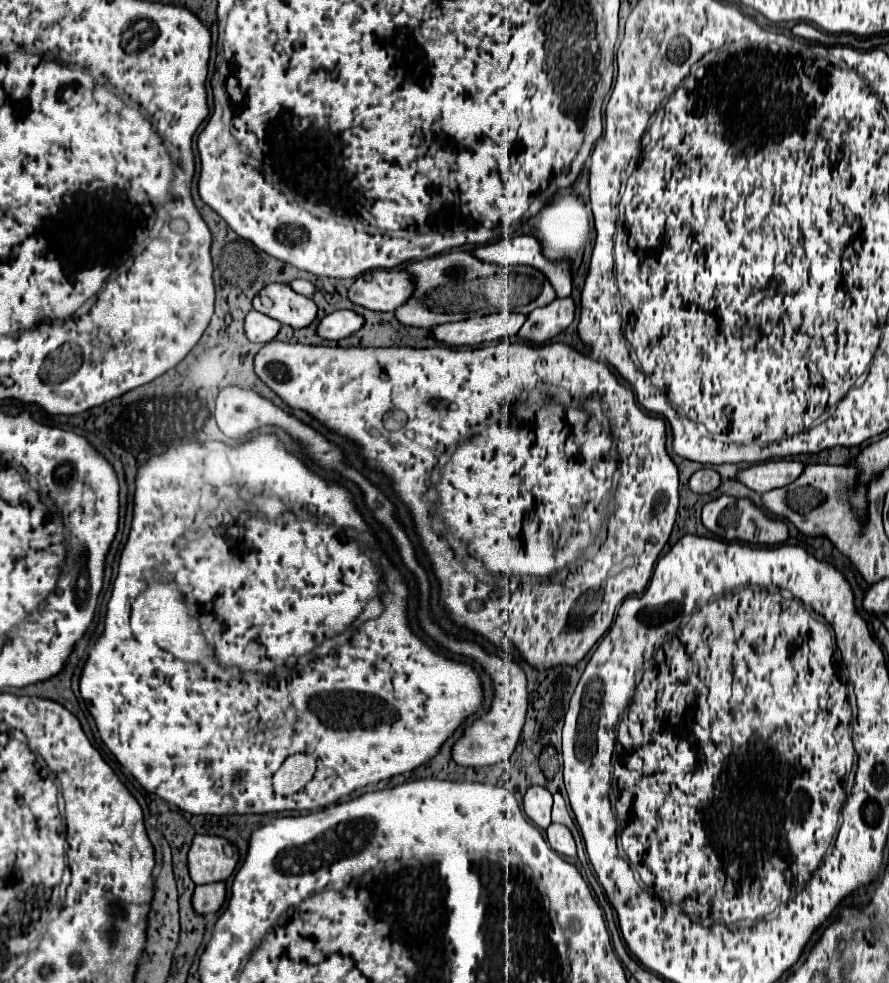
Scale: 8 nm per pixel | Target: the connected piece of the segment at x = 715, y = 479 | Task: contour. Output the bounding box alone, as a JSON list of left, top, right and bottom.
[689,468,721,494]

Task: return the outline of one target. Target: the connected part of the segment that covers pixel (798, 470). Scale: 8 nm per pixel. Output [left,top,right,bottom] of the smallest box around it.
[739,460,805,494]

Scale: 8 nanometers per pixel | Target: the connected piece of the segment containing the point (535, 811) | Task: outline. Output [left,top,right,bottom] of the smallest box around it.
[523,786,551,828]

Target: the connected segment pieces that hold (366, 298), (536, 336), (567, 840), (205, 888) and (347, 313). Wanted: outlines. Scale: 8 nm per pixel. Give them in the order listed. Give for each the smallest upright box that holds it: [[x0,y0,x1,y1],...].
[[349,270,415,312],[519,298,575,344],[547,824,575,858],[193,882,225,914],[319,310,363,340]]

